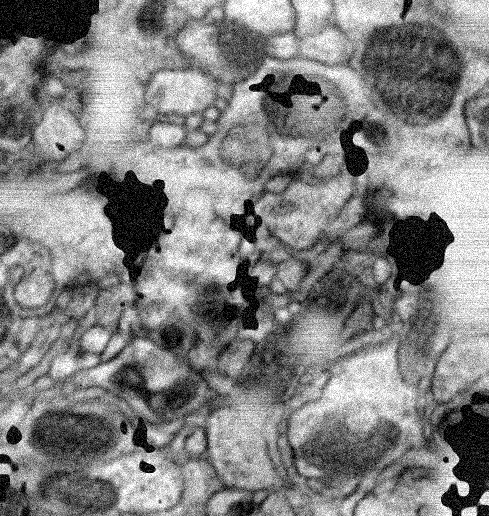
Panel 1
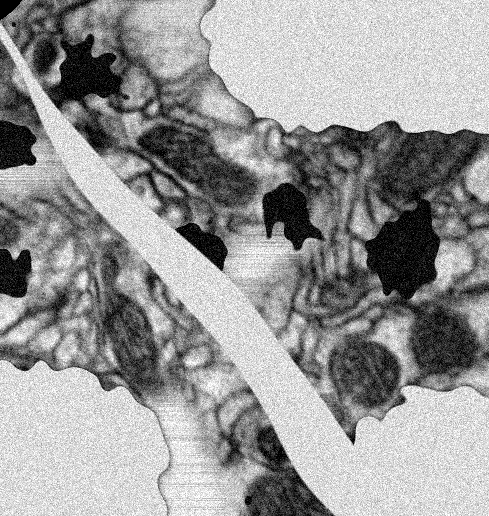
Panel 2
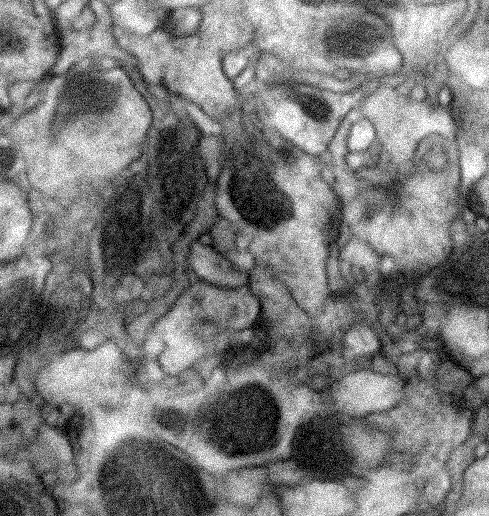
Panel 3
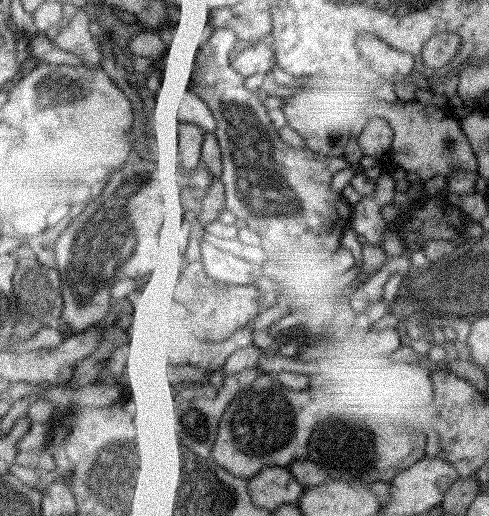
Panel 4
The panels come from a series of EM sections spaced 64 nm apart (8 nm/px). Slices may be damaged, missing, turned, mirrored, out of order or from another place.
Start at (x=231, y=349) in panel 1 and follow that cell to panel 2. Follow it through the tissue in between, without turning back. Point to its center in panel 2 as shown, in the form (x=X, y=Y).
(x=165, y=186)

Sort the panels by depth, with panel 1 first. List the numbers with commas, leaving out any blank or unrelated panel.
1, 3, 4, 2

